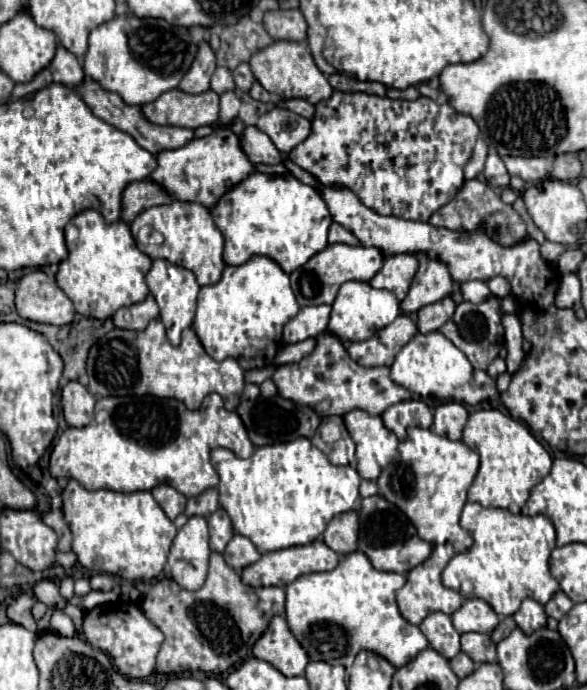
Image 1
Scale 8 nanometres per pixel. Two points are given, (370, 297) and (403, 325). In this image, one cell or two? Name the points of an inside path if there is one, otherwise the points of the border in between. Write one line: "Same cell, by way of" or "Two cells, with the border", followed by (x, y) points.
Two cells, with the border (349, 343), (362, 342), (362, 340), (368, 340), (368, 338), (375, 336), (376, 332), (388, 327), (388, 324), (391, 324), (401, 313)

